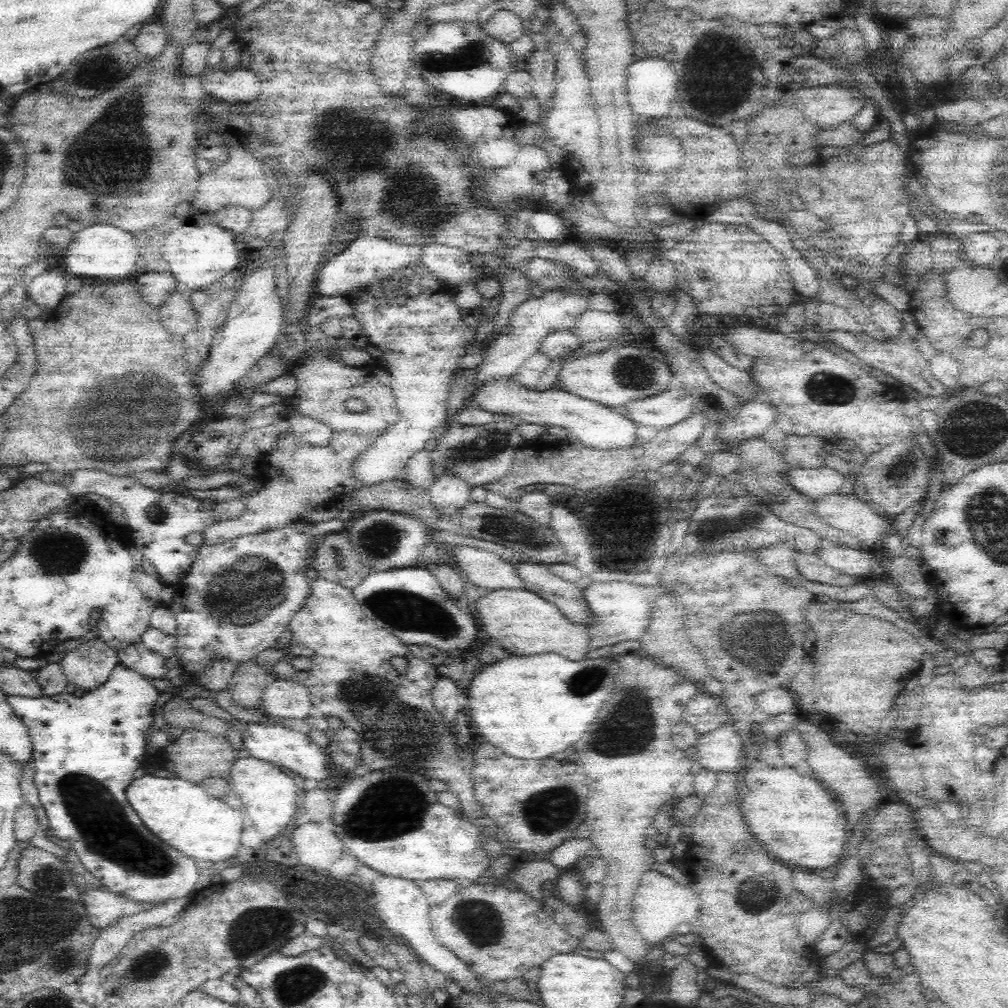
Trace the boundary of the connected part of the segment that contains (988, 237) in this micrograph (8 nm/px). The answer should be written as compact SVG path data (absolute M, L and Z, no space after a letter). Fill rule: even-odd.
M990 232L969 233L963 236L964 238L959 236L958 239L964 250L964 259L976 266L988 266L1002 247Z

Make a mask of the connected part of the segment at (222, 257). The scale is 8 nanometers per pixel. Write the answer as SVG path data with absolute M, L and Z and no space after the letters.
M211 220L205 224L191 221L166 234L164 240L162 257L168 264L168 271L176 279L177 290L183 294L189 295L195 290L208 288L224 275L240 268L241 255L238 254L238 246L234 246L232 233Z

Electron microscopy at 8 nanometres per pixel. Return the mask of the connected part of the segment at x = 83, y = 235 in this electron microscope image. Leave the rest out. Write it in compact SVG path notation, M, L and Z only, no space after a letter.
M102 222L76 232L62 258L66 270L78 278L85 276L124 278L128 277L130 272L135 272L140 256L135 234L128 234L128 231L120 230L120 227L112 223Z

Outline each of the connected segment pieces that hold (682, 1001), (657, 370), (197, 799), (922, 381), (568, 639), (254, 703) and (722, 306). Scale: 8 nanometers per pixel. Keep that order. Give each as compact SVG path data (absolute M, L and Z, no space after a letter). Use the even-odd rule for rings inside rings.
M687 959L681 962L670 974L668 1002L683 1007L694 1007L701 998L702 988L696 983L698 968Z
M630 344L612 346L606 350L585 354L566 361L559 372L559 387L564 391L600 403L610 408L622 408L627 402L652 396L675 386L670 365L652 354L642 354Z
M145 774L128 786L127 799L152 834L195 861L228 860L238 852L240 840L243 840L242 810L230 808L226 802L208 796L199 784L178 777L156 778L155 775Z
M907 310L902 311L902 330L900 330L900 336L888 342L875 340L870 336L866 336L863 332L855 335L851 332L840 330L832 330L828 334L822 334L822 340L835 343L838 347L852 352L860 361L873 366L874 372L885 375L888 381L910 386L912 390L916 390L922 396L945 396L947 388L934 378L929 361L921 355L921 352L916 347L915 336L918 332L920 332L918 325Z
M494 590L476 601L478 620L495 646L512 654L558 653L566 658L584 658L590 637L584 625L572 623L557 606L526 590Z
M255 661L248 662L237 666L227 688L232 693L234 704L258 709L261 706L263 688L273 679L272 672L268 672Z
M704 223L696 232L692 231L682 241L677 241L672 248L659 249L657 256L669 260L676 271L675 285L666 293L670 296L675 296L675 290L689 293L700 314L743 315L744 308L758 308L771 304L783 304L788 307L798 300L798 292L794 289L786 257L748 225Z

